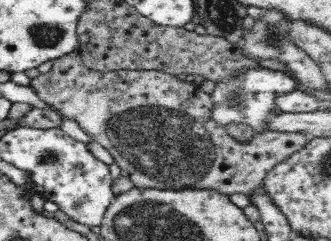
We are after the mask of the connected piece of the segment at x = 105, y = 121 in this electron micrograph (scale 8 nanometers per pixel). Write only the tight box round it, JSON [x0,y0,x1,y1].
[31,52,311,195]

